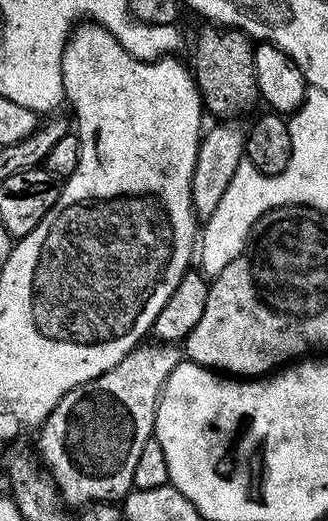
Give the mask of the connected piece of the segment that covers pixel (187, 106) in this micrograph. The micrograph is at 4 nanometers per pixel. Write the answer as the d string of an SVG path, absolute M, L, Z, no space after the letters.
M83 21L67 36L67 44L63 50L63 56L61 57L61 73L63 74L63 93L66 102L68 104L71 102L72 105L75 106L75 117L73 116L73 119L75 123L76 121L79 122L77 134L79 136L79 144L81 145L81 161L77 165L75 172L62 184L62 191L59 197L62 203L99 199L107 193L109 181L115 181L121 189L123 189L123 187L133 187L133 189L151 187L149 169L151 169L155 163L167 163L167 169L175 169L175 165L183 165L183 169L195 168L195 162L197 161L197 155L199 153L201 132L205 127L205 124L203 125L203 117L205 118L204 104L202 97L199 95L199 90L195 86L194 74L192 74L186 66L183 68L182 65L175 60L175 57L164 57L155 60L154 63L146 63L140 59L135 59L119 43L118 37L105 30L100 23Z

